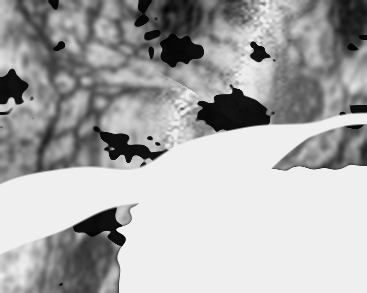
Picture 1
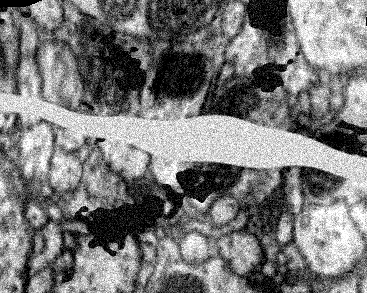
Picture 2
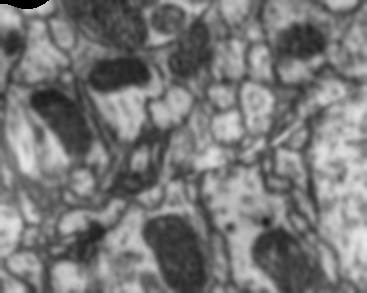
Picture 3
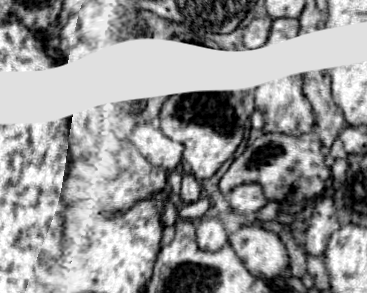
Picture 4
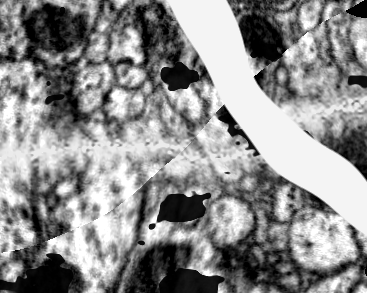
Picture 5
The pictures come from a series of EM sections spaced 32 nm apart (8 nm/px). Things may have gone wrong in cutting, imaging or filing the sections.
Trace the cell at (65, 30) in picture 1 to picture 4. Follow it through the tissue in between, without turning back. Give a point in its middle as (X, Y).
(81, 123)

